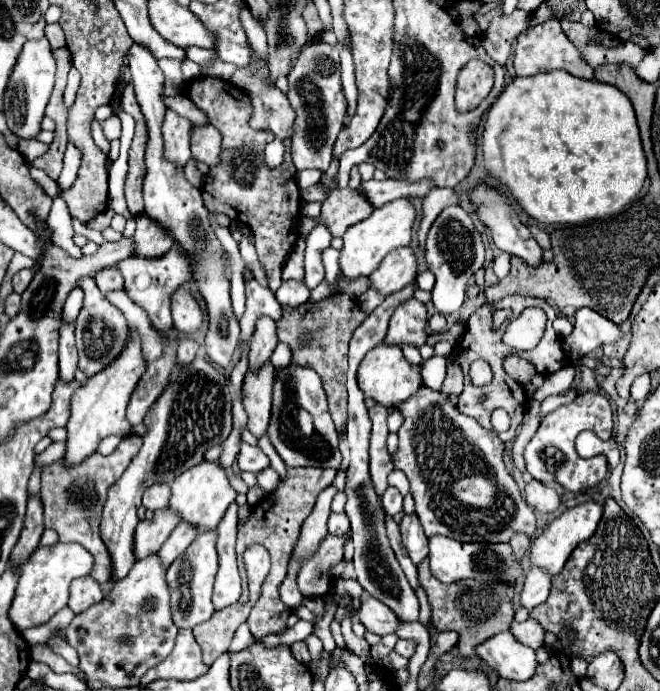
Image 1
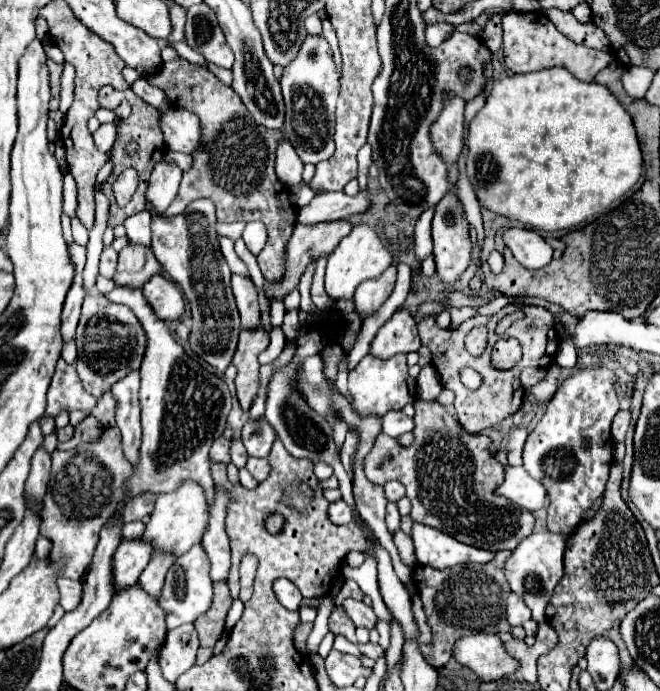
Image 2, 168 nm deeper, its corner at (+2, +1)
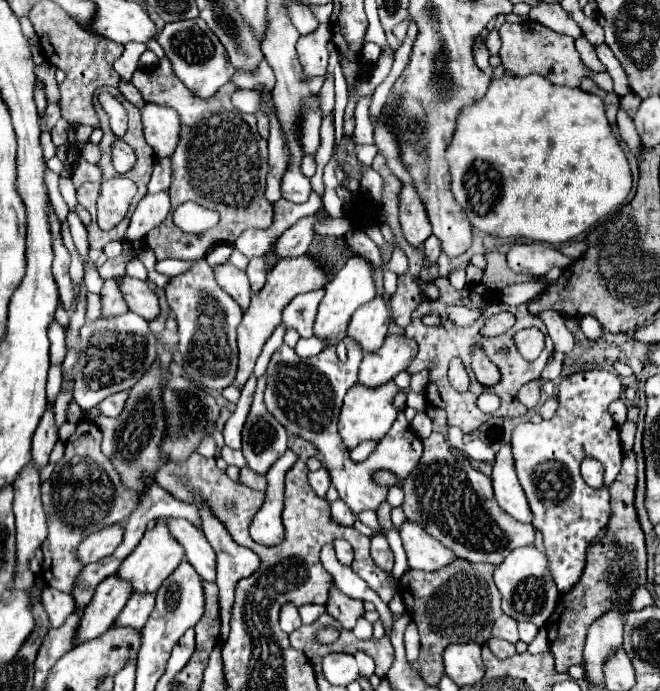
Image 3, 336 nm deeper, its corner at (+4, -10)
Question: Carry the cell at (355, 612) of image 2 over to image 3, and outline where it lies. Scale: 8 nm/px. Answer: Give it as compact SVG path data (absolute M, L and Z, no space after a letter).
M330 585L330 595L328 595L328 603L326 603L326 611L340 621L340 625L344 629L352 629L356 625L356 619L362 615L364 605L358 599L352 599L348 595L344 595L340 589L336 589L336 585Z

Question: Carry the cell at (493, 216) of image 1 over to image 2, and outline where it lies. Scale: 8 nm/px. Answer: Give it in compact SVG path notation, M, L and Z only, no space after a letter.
M514 226L504 230L502 240L524 268L538 270L552 260L552 248L544 242L544 238L536 230Z

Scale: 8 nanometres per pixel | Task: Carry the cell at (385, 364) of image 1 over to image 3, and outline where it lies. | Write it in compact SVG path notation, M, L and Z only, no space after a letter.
M394 381L384 383L380 389L368 389L364 385L354 385L352 389L348 389L340 411L340 421L338 421L338 433L348 449L354 449L362 441L380 441L388 433L388 429L392 427L398 415L392 403L396 393L398 393L398 387L394 385Z

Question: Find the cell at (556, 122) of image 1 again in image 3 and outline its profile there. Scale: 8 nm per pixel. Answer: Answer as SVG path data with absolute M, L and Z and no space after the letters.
M504 75L502 79L492 79L486 95L482 99L478 99L476 103L472 103L472 107L464 107L464 111L460 111L458 121L456 121L456 131L452 137L452 145L448 145L448 169L450 169L450 177L452 177L452 193L456 197L456 201L460 203L460 207L464 209L468 221L472 227L476 227L478 231L486 233L486 235L494 235L494 237L526 237L530 241L538 241L538 243L550 243L550 245L560 245L560 243L568 243L574 241L578 235L582 235L584 231L588 231L592 225L596 225L602 217L618 211L632 187L632 173L630 173L630 165L628 159L624 155L622 145L618 143L618 139L614 137L608 119L604 115L604 103L600 97L590 95L582 89L570 89L570 87L560 87L560 85L552 85L548 83L548 79L544 79L542 75L526 75L526 77L516 77L516 75Z

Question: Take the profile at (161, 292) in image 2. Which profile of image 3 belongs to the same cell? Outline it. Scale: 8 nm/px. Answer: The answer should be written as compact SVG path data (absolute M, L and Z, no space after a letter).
M120 277L120 291L124 295L124 301L128 303L128 309L144 317L146 321L152 321L158 313L158 297L150 289L148 281L132 279L132 277Z

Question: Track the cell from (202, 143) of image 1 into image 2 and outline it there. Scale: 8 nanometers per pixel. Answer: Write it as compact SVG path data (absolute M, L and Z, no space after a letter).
M170 108L168 112L162 114L162 132L164 132L164 142L168 150L182 152L182 154L192 154L200 148L202 144L202 126L198 116L184 108Z

